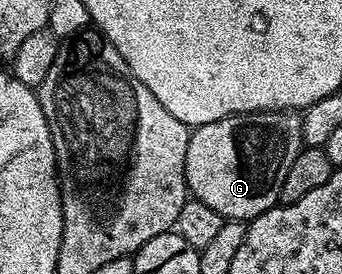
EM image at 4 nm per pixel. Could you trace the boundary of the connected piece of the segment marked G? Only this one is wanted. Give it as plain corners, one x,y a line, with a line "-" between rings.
254,112
242,116
227,116
218,122
197,124
191,129
186,146
186,182
191,199
206,202
206,206
218,210
225,221
239,220
250,222
266,210
276,207
280,199
282,182
290,171
294,158
298,158
301,148
305,147
302,138
301,113
291,112

